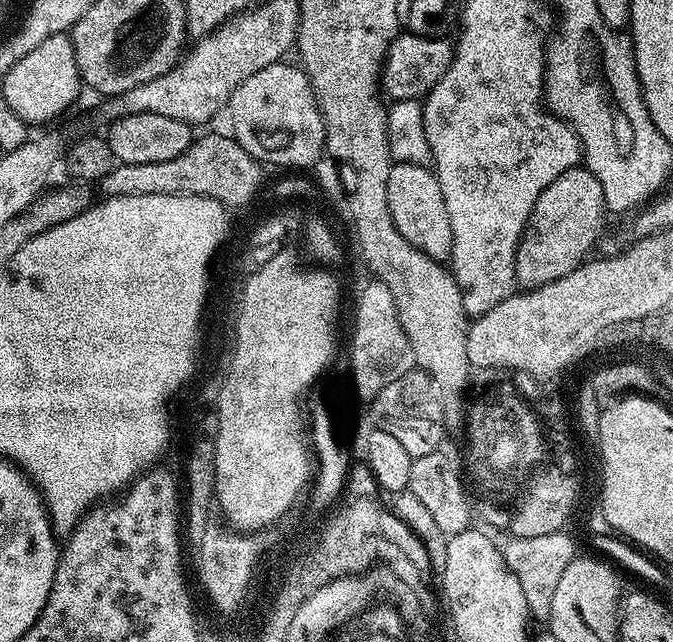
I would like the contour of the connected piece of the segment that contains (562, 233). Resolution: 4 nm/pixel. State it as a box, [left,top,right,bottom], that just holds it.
[516,166,604,289]

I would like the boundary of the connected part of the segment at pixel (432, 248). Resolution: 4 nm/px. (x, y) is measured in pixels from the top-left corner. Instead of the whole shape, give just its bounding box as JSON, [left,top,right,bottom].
[386,163,452,261]

